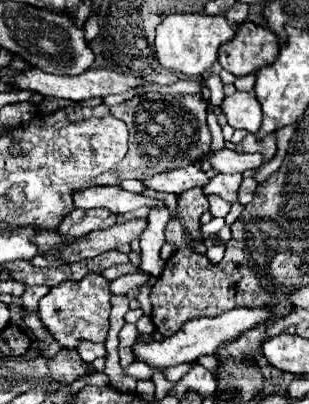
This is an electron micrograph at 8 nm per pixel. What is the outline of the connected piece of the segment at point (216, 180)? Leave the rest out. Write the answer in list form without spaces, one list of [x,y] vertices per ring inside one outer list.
[[[216,174],[204,188],[202,188],[202,192],[206,194],[206,196],[210,196],[210,194],[216,194],[216,196],[220,196],[220,198],[224,198],[226,202],[230,202],[230,204],[234,204],[234,202],[238,202],[238,188],[240,188],[240,184],[242,184],[242,174]]]

